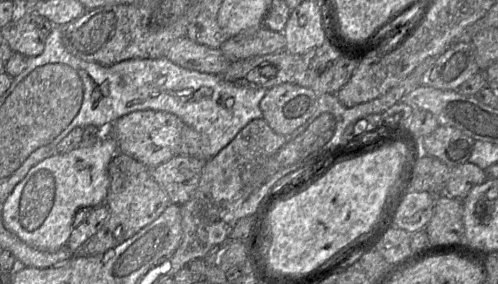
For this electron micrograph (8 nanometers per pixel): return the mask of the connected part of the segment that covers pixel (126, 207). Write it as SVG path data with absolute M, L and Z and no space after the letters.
M118 152L109 164L108 172L110 186L105 203L109 206L110 215L98 232L83 244L76 254L86 256L103 254L133 237L142 228L156 220L172 204L166 192L152 178L151 171L133 157Z

